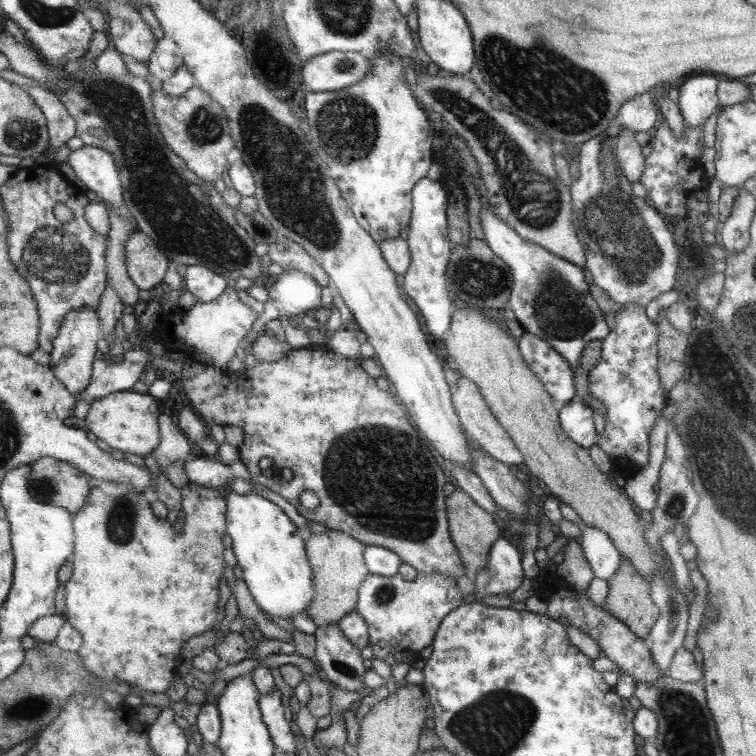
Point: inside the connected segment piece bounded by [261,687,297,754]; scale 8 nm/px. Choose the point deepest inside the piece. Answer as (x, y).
(272, 707)

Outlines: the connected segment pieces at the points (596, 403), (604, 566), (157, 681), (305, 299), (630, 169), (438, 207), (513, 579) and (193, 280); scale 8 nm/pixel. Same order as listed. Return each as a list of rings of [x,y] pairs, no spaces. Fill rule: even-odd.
[[[603,339],[590,341],[582,351],[580,364],[575,368],[574,374],[578,374],[578,399],[587,402],[587,405],[596,411],[606,420],[606,408],[600,400],[596,400],[590,392],[588,392],[588,380],[590,379],[590,369],[598,363],[601,357],[603,347]]]
[[[584,527],[579,544],[595,578],[610,580],[617,573],[622,556],[602,530]]]
[[[116,481],[97,482],[93,488],[89,501],[85,509],[75,516],[75,532],[77,535],[77,552],[74,555],[74,574],[65,586],[65,600],[67,603],[67,614],[69,622],[84,637],[81,650],[78,652],[86,663],[86,667],[96,673],[104,682],[118,680],[132,684],[136,689],[147,693],[165,692],[174,678],[174,668],[176,664],[183,664],[184,659],[180,656],[182,642],[186,638],[201,635],[207,630],[212,630],[216,624],[216,604],[218,604],[218,580],[224,570],[224,558],[222,558],[223,535],[227,532],[228,506],[225,502],[225,493],[222,489],[211,489],[200,486],[196,483],[188,482],[180,489],[182,494],[182,507],[186,513],[185,528],[182,534],[176,534],[176,530],[170,526],[166,519],[156,518],[152,514],[151,504],[144,500],[140,491],[134,489],[132,485],[118,483]]]
[[[288,269],[272,279],[268,290],[268,301],[264,303],[265,310],[255,322],[241,342],[242,348],[250,349],[254,340],[267,332],[266,323],[272,319],[283,316],[294,317],[297,314],[305,313],[309,310],[322,308],[321,290],[322,286],[314,280],[310,274],[301,270]]]
[[[622,128],[618,134],[618,159],[630,182],[638,182],[645,170],[645,157],[635,138],[635,131],[630,128]]]
[[[421,178],[413,188],[412,220],[409,222],[407,242],[412,252],[412,264],[404,275],[402,288],[411,303],[422,312],[426,318],[426,328],[442,340],[444,332],[449,330],[454,312],[454,300],[446,289],[446,266],[450,260],[450,240],[446,238],[448,228],[449,192],[439,181]]]
[[[500,538],[489,553],[489,565],[476,578],[474,595],[481,601],[485,596],[504,596],[518,589],[524,578],[522,553],[508,538]]]
[[[187,265],[186,288],[196,296],[197,302],[212,302],[217,300],[217,298],[224,292],[224,289],[228,287],[226,281],[227,280],[223,276],[212,272],[212,270],[202,265]]]

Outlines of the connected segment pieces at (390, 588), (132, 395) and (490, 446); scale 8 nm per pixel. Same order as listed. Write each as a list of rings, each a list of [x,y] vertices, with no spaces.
[[[370,573],[361,586],[356,612],[368,624],[369,647],[374,658],[380,658],[388,666],[400,662],[412,664],[420,659],[421,650],[433,645],[442,619],[464,604],[464,594],[456,579],[420,573],[410,582],[399,575],[386,577]]]
[[[122,391],[108,394],[93,402],[86,417],[87,428],[95,438],[104,440],[108,446],[128,454],[145,457],[153,454],[161,444],[160,410],[152,396],[146,393]]]
[[[460,376],[456,387],[453,389],[454,406],[457,408],[457,414],[461,417],[462,426],[465,426],[466,432],[474,438],[478,448],[488,453],[492,458],[509,466],[516,467],[517,464],[523,464],[521,451],[518,450],[509,431],[498,422],[497,417],[490,410],[477,383]]]

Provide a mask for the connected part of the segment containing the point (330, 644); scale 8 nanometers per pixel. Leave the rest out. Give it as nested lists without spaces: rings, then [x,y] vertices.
[[[330,624],[317,628],[313,634],[316,640],[316,651],[314,660],[318,663],[318,667],[322,674],[335,686],[346,689],[350,692],[358,693],[362,691],[364,686],[364,674],[368,672],[364,666],[364,658],[361,656],[361,650],[356,649],[353,643],[346,639],[346,636],[340,630],[338,624]]]

